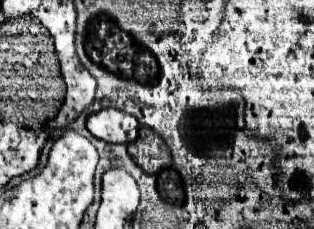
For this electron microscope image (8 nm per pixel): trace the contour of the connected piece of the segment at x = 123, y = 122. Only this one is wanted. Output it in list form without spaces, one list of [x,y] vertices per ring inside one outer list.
[[[102,109],[88,117],[86,127],[96,139],[106,143],[132,143],[138,137],[140,123],[124,111]]]

